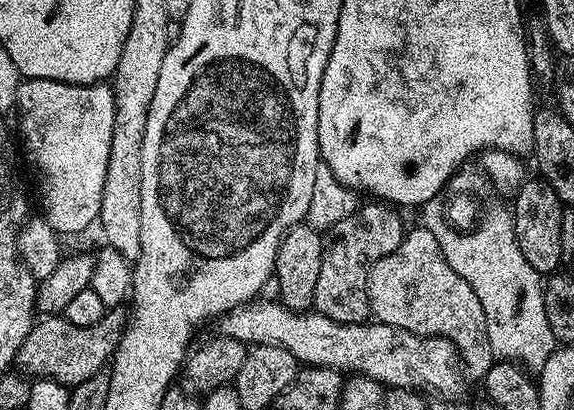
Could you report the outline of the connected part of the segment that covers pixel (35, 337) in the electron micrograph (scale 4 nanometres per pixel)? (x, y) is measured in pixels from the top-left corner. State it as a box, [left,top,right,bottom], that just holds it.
[16,305,130,388]

